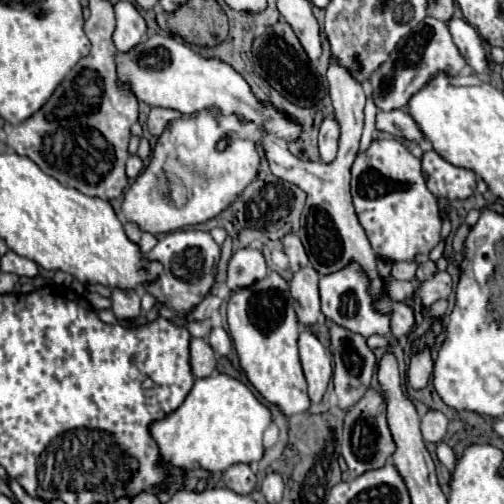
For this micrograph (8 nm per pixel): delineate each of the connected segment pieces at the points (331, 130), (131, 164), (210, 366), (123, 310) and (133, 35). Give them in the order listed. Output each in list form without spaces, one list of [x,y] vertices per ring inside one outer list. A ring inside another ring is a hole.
[[[327,116],[319,126],[319,152],[323,162],[335,160],[337,142],[339,142],[339,124],[333,116]]]
[[[129,156],[129,160],[127,160],[127,178],[129,180],[135,180],[139,176],[141,168],[143,168],[141,158],[139,156]]]
[[[191,338],[189,346],[189,364],[195,378],[211,376],[215,370],[215,356],[211,346],[201,338]]]
[[[113,290],[111,294],[113,302],[113,314],[119,320],[131,320],[137,318],[141,312],[141,294],[137,290]]]
[[[117,2],[113,10],[115,10],[115,20],[117,20],[115,32],[113,32],[113,44],[119,52],[127,52],[139,44],[147,26],[139,10],[131,2]]]

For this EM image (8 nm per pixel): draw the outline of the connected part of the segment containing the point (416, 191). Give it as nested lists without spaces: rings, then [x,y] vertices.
[[[375,140],[351,166],[351,196],[359,224],[369,236],[377,258],[411,262],[417,254],[429,254],[439,244],[441,216],[435,196],[425,186],[421,160],[399,140]]]

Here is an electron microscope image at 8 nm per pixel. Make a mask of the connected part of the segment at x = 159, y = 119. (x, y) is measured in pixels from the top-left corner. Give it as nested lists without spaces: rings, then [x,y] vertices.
[[[151,108],[149,118],[147,118],[147,130],[149,130],[149,134],[159,136],[159,134],[163,132],[163,128],[165,128],[171,120],[175,120],[175,118],[179,118],[179,116],[181,116],[179,112],[169,110],[169,108]]]

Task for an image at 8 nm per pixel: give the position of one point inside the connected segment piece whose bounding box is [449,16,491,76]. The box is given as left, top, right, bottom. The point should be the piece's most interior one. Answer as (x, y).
(466, 39)

